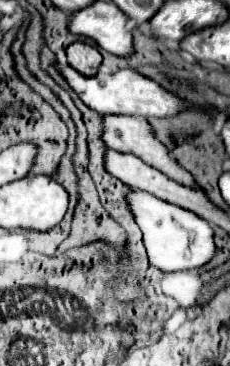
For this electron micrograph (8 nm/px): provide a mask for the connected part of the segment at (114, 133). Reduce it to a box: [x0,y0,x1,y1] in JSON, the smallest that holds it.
[103,116,203,192]

